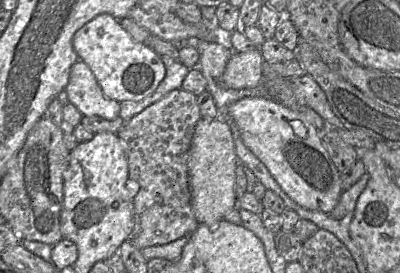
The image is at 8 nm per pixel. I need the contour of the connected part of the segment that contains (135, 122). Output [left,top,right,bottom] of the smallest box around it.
[117,88,201,250]

